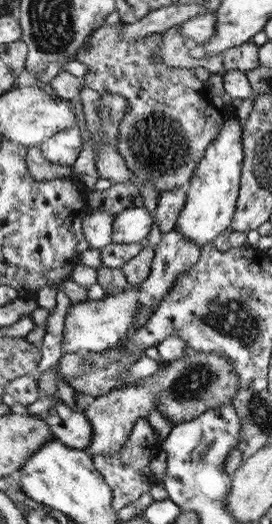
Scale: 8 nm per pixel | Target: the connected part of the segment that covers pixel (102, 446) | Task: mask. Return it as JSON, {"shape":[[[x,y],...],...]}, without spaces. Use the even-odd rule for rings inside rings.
{"shape":[[[189,348],[182,359],[160,364],[154,375],[91,400],[89,406],[83,410],[92,425],[92,440],[87,452],[90,455],[106,455],[120,451],[128,441],[138,418],[148,418],[152,408],[158,408],[164,418],[175,426],[201,416],[210,408],[218,408],[220,404],[233,403],[236,392],[238,375],[232,371],[228,359],[216,353],[204,353]]]}

